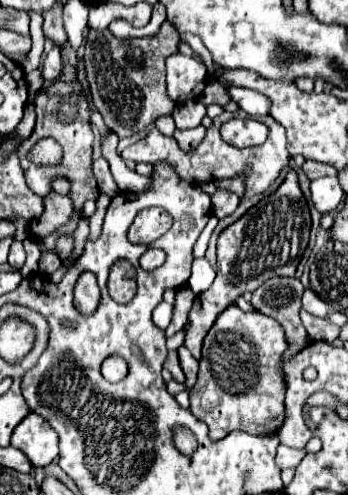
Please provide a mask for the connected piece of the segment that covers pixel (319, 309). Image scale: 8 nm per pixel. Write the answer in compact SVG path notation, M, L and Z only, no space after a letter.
M310 288L304 290L302 308L304 308L306 312L314 314L314 316L320 316L320 318L324 318L324 316L330 312L330 308L328 308L328 306L318 298L318 294L314 294L314 290L310 290Z

